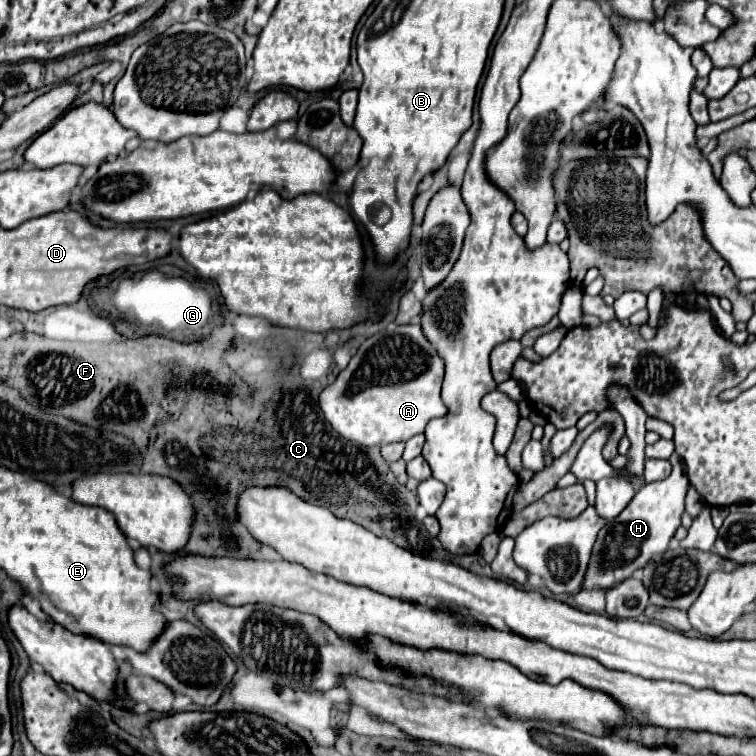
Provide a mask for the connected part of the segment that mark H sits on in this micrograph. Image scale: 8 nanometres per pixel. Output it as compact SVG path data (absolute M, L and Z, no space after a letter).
M674 452L670 456L672 474L666 480L646 484L636 492L632 502L616 516L616 520L608 522L600 532L592 548L592 558L582 582L584 590L600 588L610 590L616 584L624 582L634 574L634 570L644 568L656 554L666 552L668 542L672 540L676 528L680 526L680 516L684 512L684 496L688 488L688 478L682 466L680 456Z

